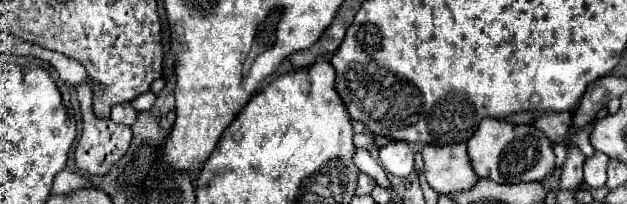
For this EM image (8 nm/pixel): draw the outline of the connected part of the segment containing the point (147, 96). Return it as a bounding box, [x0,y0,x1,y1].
[131,92,156,111]

